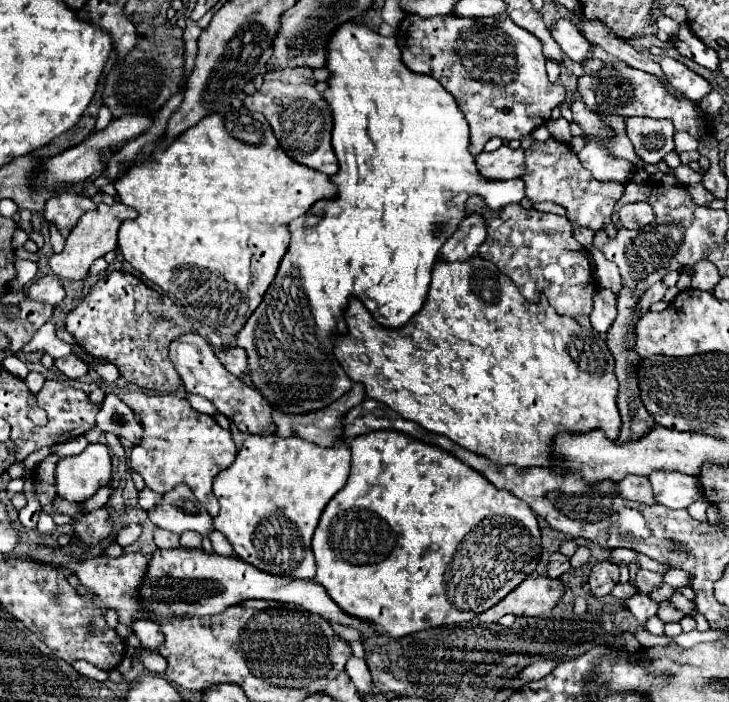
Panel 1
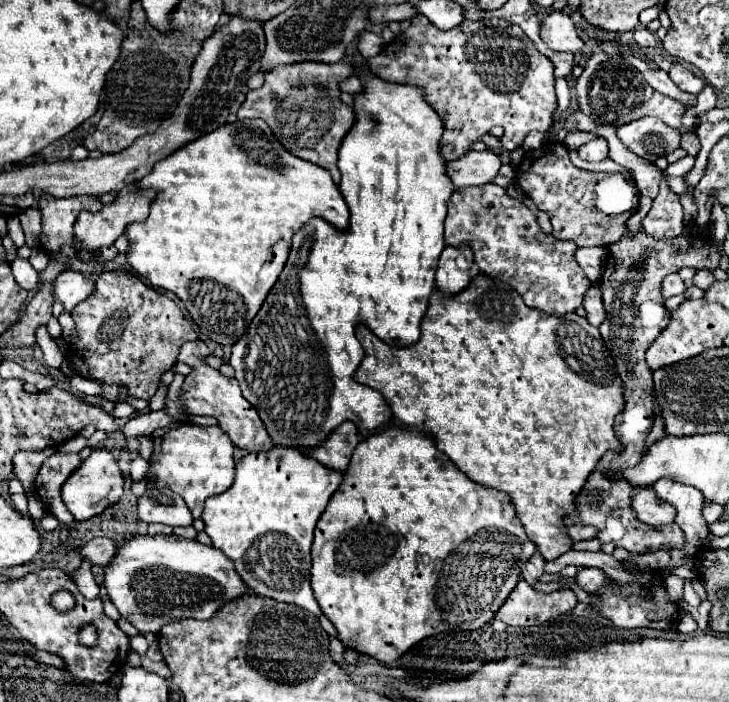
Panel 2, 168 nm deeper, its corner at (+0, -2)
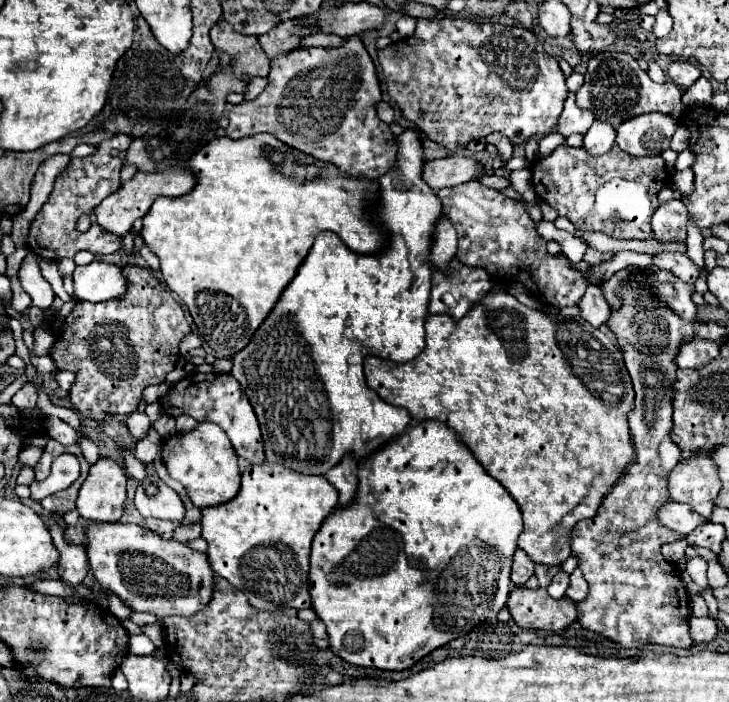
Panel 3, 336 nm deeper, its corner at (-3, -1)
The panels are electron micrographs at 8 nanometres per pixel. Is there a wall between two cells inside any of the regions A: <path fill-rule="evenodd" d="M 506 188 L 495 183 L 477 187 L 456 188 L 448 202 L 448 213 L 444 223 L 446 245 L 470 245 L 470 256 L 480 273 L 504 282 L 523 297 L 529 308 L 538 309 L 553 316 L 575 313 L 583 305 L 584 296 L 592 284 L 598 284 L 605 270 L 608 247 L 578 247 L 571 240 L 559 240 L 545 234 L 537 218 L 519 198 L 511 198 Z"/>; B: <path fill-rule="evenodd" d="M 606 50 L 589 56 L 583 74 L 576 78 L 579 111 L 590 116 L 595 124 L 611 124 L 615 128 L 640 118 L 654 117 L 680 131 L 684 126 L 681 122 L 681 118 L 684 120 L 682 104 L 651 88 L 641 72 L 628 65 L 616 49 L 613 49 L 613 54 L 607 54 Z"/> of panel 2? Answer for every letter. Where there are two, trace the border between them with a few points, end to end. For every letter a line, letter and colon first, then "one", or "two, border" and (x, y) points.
A: two, border (577, 246), (574, 251), (574, 260), (592, 283)
B: one

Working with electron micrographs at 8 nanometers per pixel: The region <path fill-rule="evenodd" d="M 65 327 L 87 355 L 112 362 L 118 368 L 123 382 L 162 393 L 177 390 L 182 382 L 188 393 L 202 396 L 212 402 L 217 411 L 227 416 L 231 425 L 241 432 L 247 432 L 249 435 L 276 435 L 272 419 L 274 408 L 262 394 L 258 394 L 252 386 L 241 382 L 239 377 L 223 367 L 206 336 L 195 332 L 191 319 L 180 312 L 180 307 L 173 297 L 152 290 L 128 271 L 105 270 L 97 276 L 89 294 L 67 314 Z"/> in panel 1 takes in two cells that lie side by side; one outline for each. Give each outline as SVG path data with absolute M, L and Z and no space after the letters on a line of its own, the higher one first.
M117 269L105 270L95 278L89 294L67 314L65 327L87 355L112 362L118 368L123 382L162 393L177 390L181 383L178 369L170 363L169 345L182 335L195 331L191 319L180 312L180 307L173 297L166 293L159 294L128 271Z
M194 331L182 335L178 340L173 340L169 345L168 356L170 363L173 363L178 369L180 381L185 386L185 390L212 402L217 411L223 416L227 416L231 425L249 435L276 435L272 419L274 408L262 394L258 394L252 386L241 382L239 377L223 367L205 335Z

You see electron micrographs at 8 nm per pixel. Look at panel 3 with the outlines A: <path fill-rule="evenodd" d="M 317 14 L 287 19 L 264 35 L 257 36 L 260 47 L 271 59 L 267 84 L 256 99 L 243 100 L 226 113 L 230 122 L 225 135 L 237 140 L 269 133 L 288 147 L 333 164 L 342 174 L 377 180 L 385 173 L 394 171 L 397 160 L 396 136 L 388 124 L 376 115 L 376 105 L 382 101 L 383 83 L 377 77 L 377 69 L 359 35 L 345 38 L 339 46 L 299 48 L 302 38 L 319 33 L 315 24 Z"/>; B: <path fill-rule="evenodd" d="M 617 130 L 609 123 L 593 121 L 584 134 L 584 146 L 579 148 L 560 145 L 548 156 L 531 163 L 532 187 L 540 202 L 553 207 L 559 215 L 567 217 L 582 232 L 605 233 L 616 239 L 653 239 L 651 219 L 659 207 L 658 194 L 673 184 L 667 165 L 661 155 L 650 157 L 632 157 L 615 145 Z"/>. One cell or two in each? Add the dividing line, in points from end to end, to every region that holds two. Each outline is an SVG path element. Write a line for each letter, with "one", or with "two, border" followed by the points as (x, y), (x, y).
A: two, border (298, 48), (277, 54), (271, 59)
B: two, border (614, 143), (602, 154), (591, 154), (583, 148)

